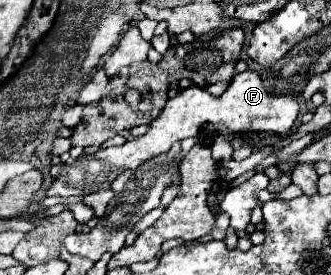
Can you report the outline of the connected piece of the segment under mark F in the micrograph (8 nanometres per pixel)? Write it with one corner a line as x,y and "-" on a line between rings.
299,51
279,71
279,75
261,75
259,71
237,73
233,77
231,85
227,87
227,91
219,97
209,95
203,87
197,87
197,85
183,89
175,99
167,101
161,115
151,121
151,125
149,125
151,129
143,137
137,137
131,143
127,141
121,147
99,149
93,155
83,153
79,159
67,161
61,167
59,177
49,187
47,195
69,197
69,195
81,195
81,193
87,195
93,191
107,189
107,187
111,187
115,177
119,173
123,173
125,169
135,169
137,165
145,163
147,159
167,153
173,143
177,143
185,137
197,137
205,123
211,123
213,127
217,127
225,139
229,139
231,135
237,135
237,133
285,135
293,127
293,123
299,115
299,103
297,103
297,97
293,91
293,83
299,77
299,73
303,71
303,67
307,67
313,61
313,55
315,53
311,53
311,51

